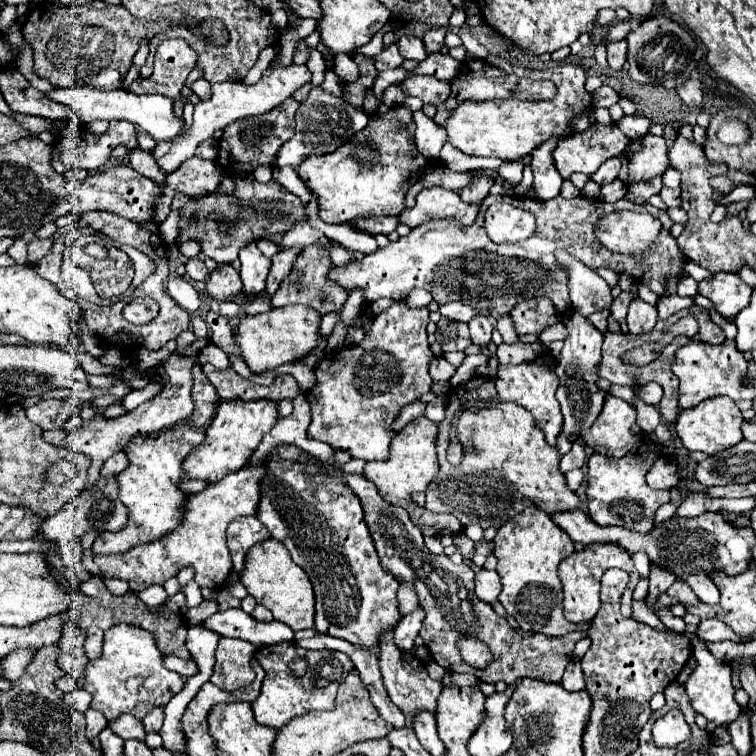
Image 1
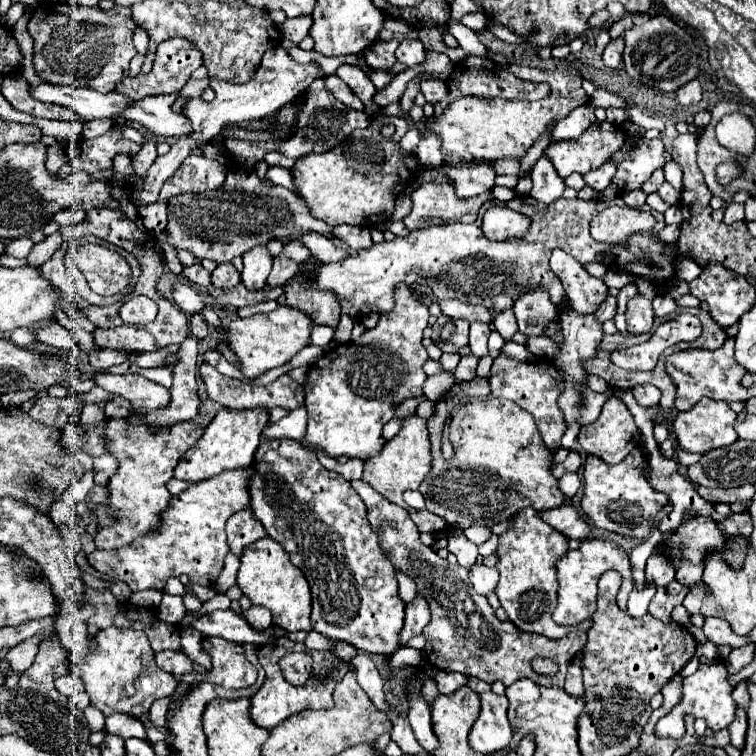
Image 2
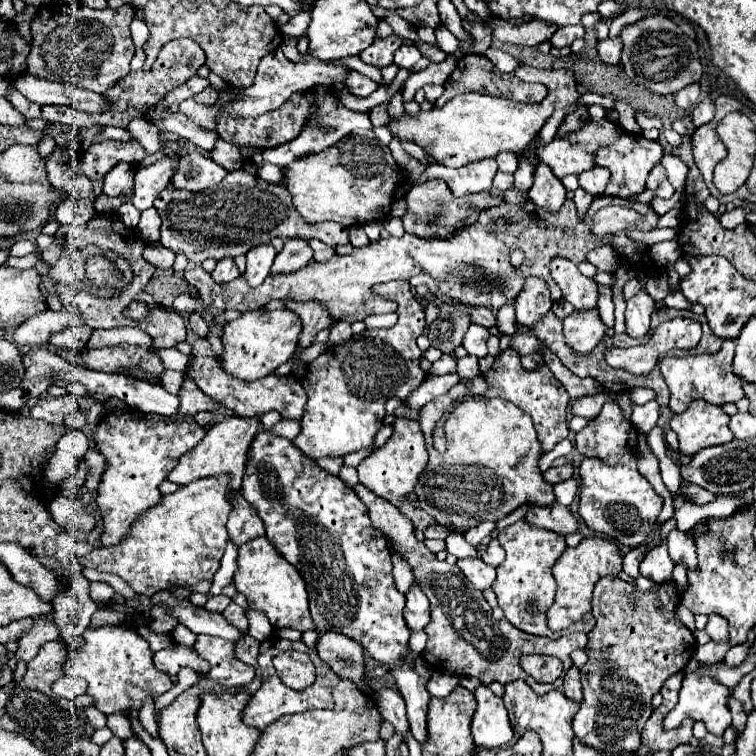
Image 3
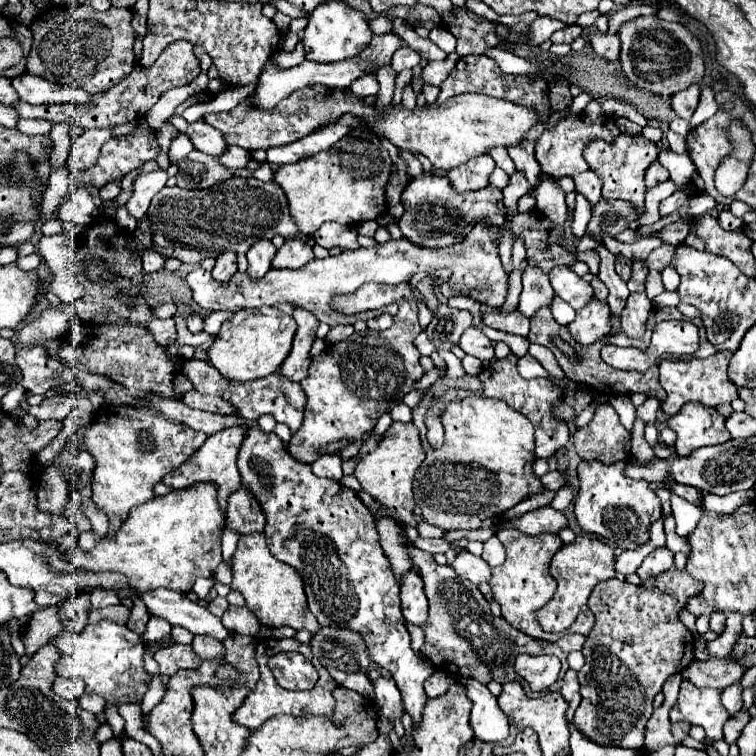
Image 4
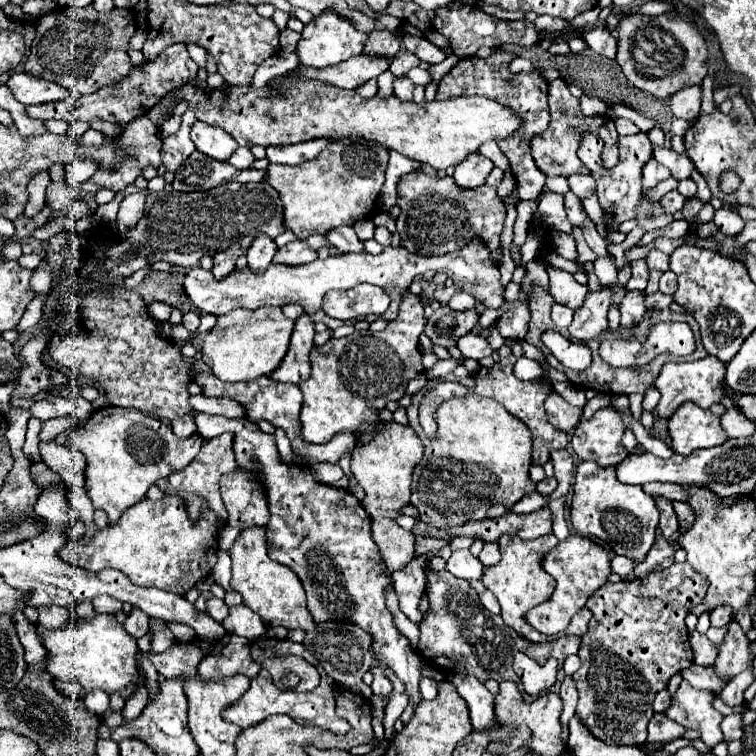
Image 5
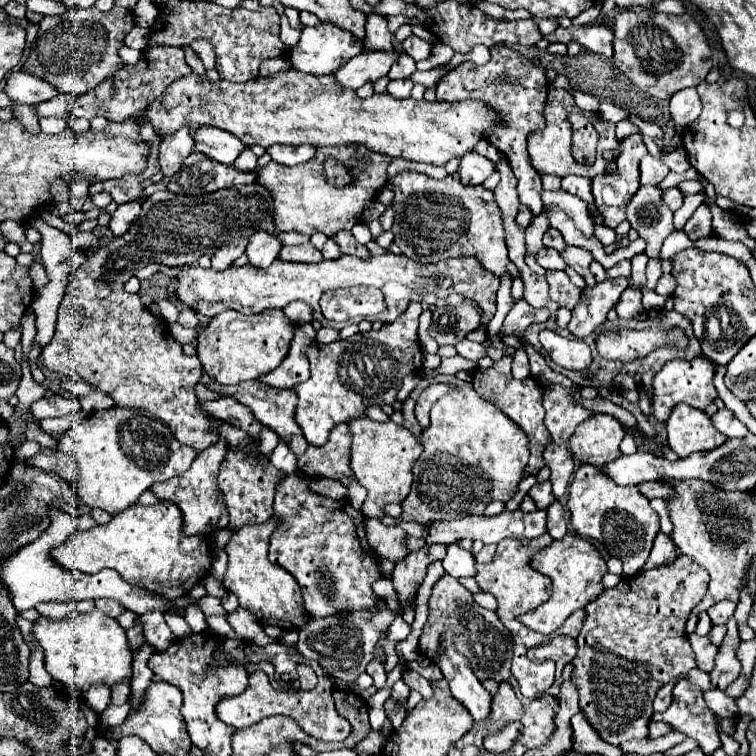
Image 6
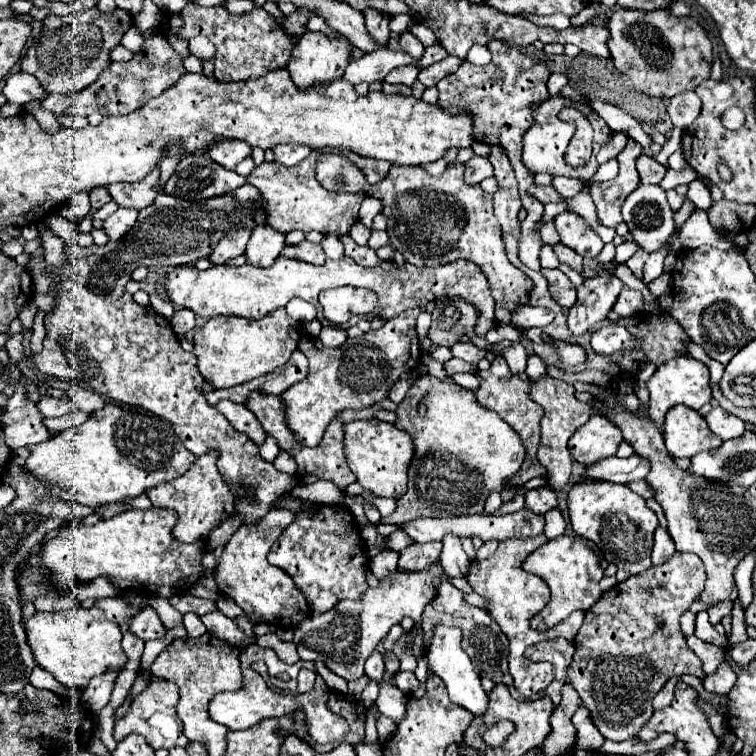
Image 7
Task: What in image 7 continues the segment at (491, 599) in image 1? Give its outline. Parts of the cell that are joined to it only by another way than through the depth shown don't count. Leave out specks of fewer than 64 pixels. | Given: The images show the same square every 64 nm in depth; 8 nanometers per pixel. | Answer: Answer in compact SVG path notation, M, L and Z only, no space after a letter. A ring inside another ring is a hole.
M446 536L442 540L444 548L440 554L440 566L444 568L446 576L468 576L472 560L462 550L462 544L456 536Z

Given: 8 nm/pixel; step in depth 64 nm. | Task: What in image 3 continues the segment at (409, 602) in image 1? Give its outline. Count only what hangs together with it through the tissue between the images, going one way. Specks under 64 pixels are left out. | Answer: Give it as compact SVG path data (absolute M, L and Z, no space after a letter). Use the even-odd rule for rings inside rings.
M392 552L392 562L394 562L394 580L396 580L396 586L398 586L398 590L402 592L402 594L408 594L406 590L410 590L412 586L410 584L414 584L414 576L412 576L412 570L408 568L408 564L404 564L402 560L400 560L400 556L396 556L396 552Z

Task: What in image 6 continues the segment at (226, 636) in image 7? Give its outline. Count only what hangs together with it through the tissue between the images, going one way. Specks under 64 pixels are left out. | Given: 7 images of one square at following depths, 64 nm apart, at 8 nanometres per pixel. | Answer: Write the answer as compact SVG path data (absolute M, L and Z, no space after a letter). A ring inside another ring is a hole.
M206 616L206 622L208 622L208 626L210 626L220 638L238 638L238 636L234 634L234 630L230 628L226 616Z

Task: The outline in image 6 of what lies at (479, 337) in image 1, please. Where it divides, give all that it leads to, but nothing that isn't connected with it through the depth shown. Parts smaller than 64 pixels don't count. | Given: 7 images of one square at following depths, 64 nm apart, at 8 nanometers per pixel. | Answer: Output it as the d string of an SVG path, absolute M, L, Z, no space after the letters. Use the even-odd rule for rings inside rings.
M464 338L464 340L460 340L460 342L456 344L456 352L458 352L460 356L476 362L476 360L480 360L480 358L484 358L484 356L488 354L488 348L486 348L484 344L480 344L480 342L472 342L472 340Z

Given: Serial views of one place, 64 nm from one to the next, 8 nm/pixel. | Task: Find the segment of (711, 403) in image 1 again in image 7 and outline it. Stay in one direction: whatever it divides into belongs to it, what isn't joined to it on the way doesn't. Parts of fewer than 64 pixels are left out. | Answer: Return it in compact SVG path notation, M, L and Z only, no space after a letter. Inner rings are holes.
M684 404L668 410L664 422L664 442L670 456L692 458L698 452L712 450L722 444L722 440L712 434L704 416Z

